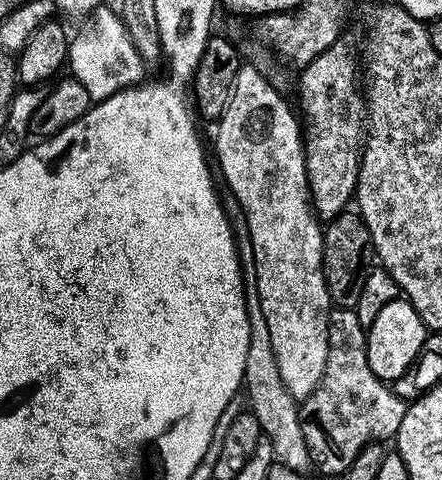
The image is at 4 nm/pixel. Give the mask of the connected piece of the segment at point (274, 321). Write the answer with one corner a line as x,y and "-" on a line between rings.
245,63
242,64
241,70
239,71
239,75
235,81
235,87
233,88
233,94
231,95
231,99
227,103
227,107
223,111
223,115
221,117
216,118
215,125
217,125
217,134
213,137
213,145
217,148
217,161
215,157
215,163
221,167
221,173
219,169
219,177
220,180
223,182
225,180
224,188
235,195
235,199
239,199
239,207
243,207
243,215
247,219
247,231
251,235
251,251
255,255
255,283
259,287
259,303
263,307
263,315
267,318
267,332
271,335
271,347
275,347
275,363
279,363
279,376
283,378
283,383
287,387
287,391
291,391
291,395
298,399
304,399
311,395
311,391
315,391
315,387
319,387
319,379
323,379
323,367
327,367
327,347
329,346
329,323
331,320
331,312
329,313
329,301
331,301
331,294
328,289
328,283
325,282
324,277
324,265
323,265
323,251
324,251
324,235
323,235
323,225
322,222
317,222
317,217
313,214
313,209
315,210
314,202
311,200
311,194
309,191
309,183
308,183
308,171
307,167
305,166
305,142
303,140
303,125
302,122
299,120
298,114
295,112
293,114
293,109
291,106
285,102
285,93
282,90
277,89
272,80
268,76
265,77
261,73
262,70
258,68
256,64
253,63

